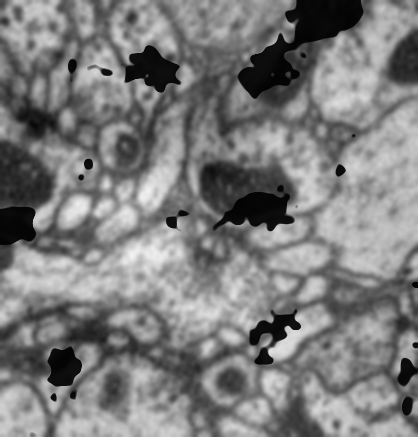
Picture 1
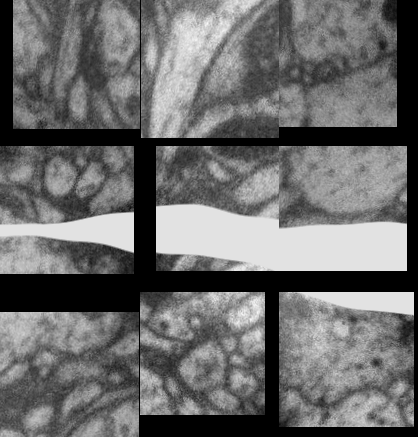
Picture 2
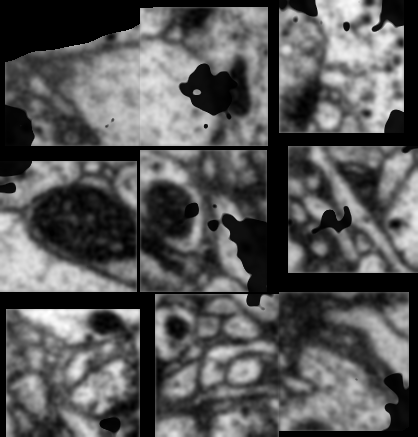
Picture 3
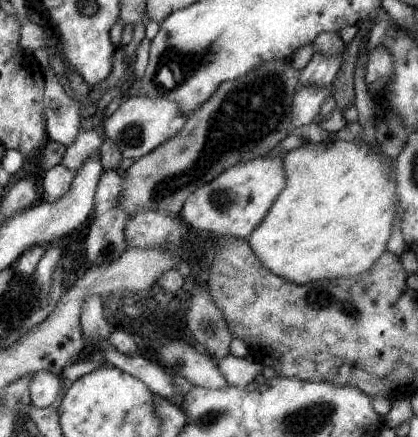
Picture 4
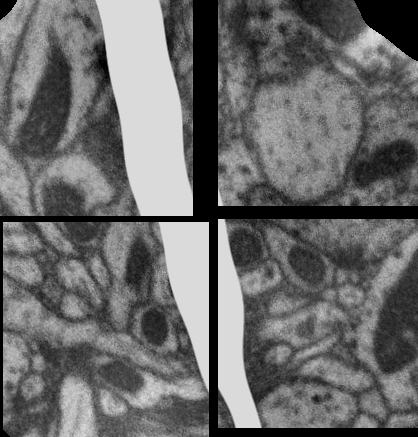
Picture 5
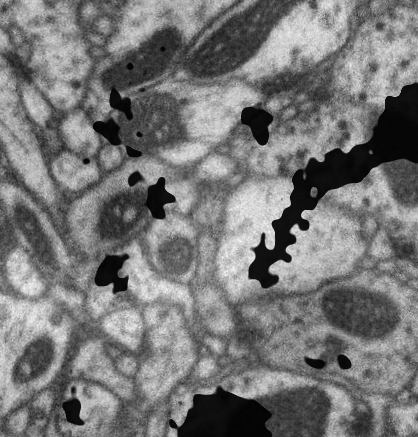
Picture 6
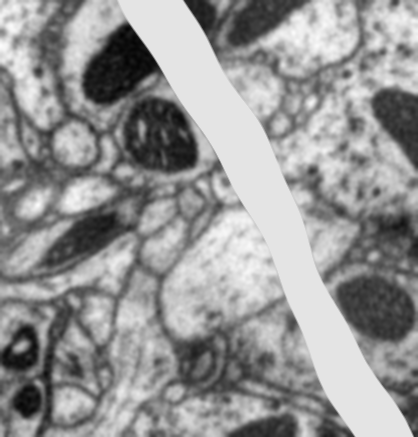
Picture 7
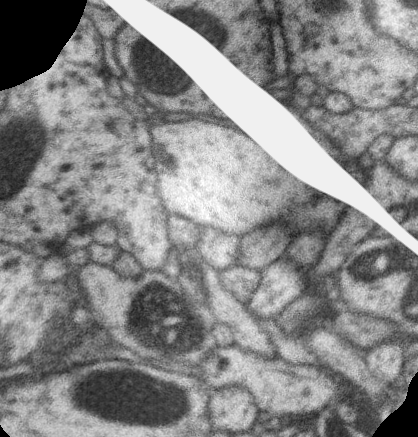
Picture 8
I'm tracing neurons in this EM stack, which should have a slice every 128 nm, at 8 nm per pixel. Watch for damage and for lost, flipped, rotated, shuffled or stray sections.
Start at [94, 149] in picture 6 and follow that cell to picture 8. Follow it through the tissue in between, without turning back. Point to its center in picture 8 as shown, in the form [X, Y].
[233, 409]

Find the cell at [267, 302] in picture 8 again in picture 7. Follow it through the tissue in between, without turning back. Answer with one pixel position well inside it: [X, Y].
[108, 269]

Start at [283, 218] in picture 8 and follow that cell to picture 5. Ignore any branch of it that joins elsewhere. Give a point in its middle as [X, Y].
[304, 136]

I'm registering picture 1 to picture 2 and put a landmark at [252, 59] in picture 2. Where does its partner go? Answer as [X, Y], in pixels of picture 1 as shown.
[244, 113]

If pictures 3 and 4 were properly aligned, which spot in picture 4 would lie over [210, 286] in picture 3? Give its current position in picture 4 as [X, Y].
[144, 211]

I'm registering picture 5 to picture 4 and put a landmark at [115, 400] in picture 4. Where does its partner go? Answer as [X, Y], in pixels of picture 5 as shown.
[306, 395]

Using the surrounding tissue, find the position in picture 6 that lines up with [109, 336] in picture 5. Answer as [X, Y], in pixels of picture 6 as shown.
[72, 221]

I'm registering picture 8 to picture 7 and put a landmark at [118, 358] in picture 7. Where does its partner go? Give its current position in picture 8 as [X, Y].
[344, 158]

